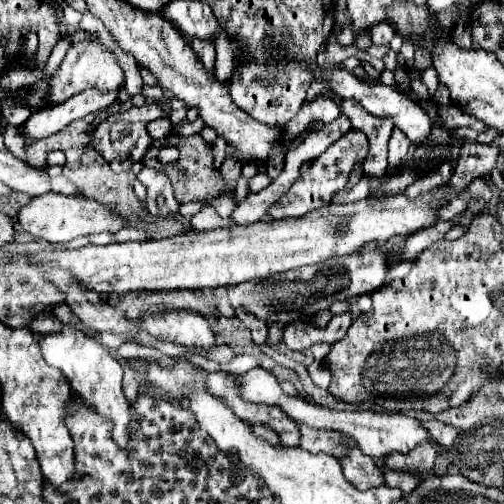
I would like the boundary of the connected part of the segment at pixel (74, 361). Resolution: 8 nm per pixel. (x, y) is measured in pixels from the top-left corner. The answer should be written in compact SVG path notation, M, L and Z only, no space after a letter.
M66 323L56 333L40 333L38 345L42 349L44 361L52 367L58 367L66 375L68 385L80 393L80 397L84 397L84 403L92 405L96 411L114 421L114 441L120 447L128 445L128 429L136 429L136 417L132 417L130 403L122 391L122 365L86 329Z

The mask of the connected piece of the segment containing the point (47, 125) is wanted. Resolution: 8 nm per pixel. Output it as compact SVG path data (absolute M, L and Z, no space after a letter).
M88 87L76 95L72 95L68 101L62 101L54 107L46 107L40 111L34 111L26 123L18 127L18 133L24 139L40 141L46 139L58 131L62 131L66 125L70 125L76 119L82 119L92 113L104 113L110 109L118 99L120 89L114 91L100 91L94 87Z

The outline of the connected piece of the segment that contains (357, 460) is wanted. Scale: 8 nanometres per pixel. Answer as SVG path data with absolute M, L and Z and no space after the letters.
M352 449L352 453L344 457L344 461L340 463L342 463L344 475L356 489L366 491L366 489L384 485L384 473L376 467L376 461L360 453L360 449Z

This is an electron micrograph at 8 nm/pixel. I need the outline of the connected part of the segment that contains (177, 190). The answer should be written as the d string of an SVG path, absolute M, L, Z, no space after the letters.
M190 135L182 137L182 141L176 141L174 137L168 137L172 145L178 145L180 149L180 159L178 159L178 169L172 175L172 187L178 203L188 203L188 201L198 201L198 199L216 199L222 193L226 193L226 183L220 177L220 173L214 169L214 153L212 147L200 137L200 135Z

